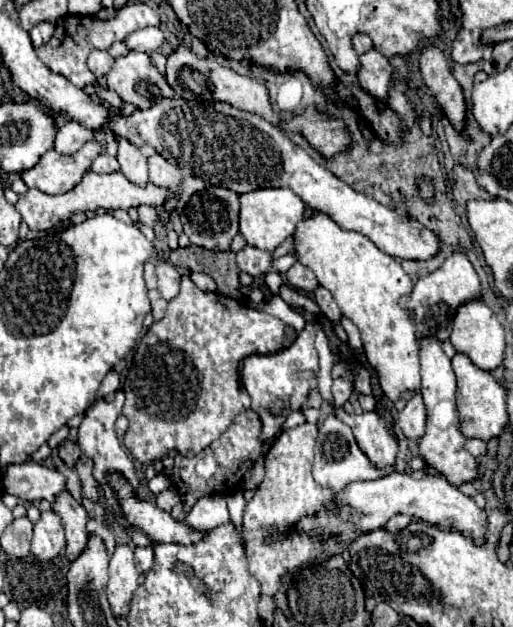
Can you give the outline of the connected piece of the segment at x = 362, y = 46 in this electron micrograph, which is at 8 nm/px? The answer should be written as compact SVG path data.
M354 34L352 44L354 44L354 50L358 54L364 54L364 52L368 52L372 48L372 40L366 34Z

